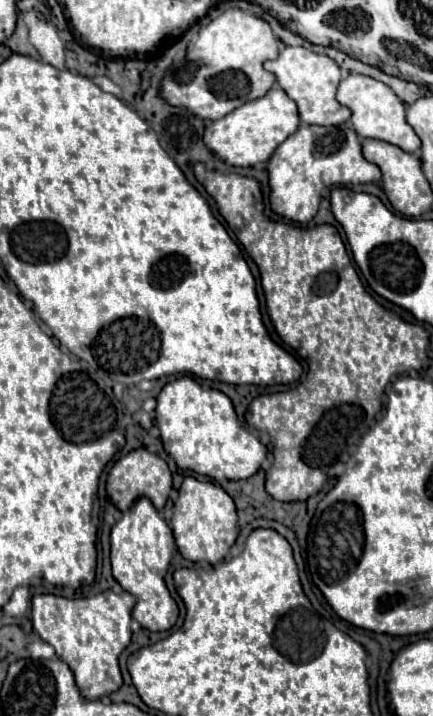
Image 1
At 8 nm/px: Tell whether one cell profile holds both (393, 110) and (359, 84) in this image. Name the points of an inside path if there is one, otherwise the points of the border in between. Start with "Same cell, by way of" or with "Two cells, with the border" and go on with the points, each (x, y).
Same cell, by way of (390, 110)

